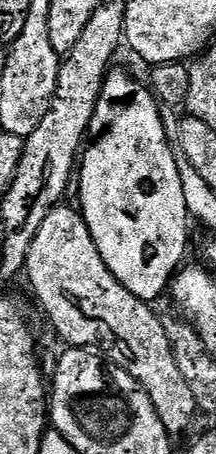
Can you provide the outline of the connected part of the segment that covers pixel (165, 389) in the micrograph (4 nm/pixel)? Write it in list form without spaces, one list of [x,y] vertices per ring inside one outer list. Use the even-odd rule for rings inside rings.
[[[58,205],[44,217],[31,241],[29,255],[24,263],[24,270],[29,271],[29,283],[33,286],[50,325],[57,330],[58,337],[65,345],[86,349],[100,348],[108,362],[114,367],[122,367],[145,390],[147,397],[151,397],[151,405],[155,405],[155,413],[159,413],[159,421],[163,421],[163,429],[167,429],[171,437],[178,437],[177,435],[183,434],[192,425],[193,418],[198,418],[199,412],[187,381],[183,381],[183,373],[179,373],[179,365],[175,365],[167,333],[161,324],[161,315],[153,312],[146,300],[135,298],[110,273],[91,237],[89,226],[74,208],[73,211],[65,205]]]

